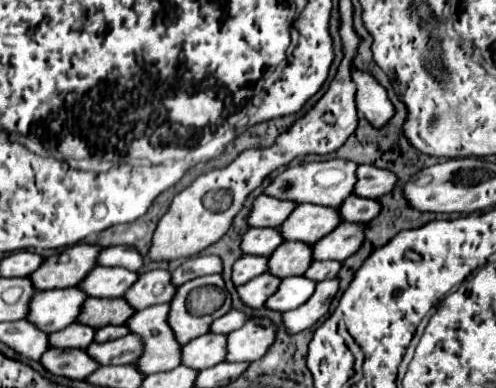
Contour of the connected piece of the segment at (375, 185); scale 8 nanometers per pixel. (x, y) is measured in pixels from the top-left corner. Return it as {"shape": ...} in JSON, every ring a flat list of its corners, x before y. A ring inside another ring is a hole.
{"shape":[[358,166,356,170,356,188,352,190,356,196,362,198,380,198,394,188,396,176,390,170,382,170,376,166]]}

